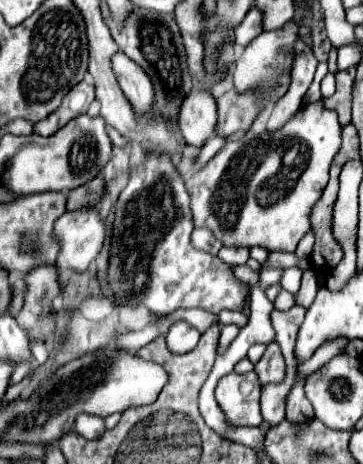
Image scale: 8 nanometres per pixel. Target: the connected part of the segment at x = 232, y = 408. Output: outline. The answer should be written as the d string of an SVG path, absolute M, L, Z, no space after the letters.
M230 372L216 386L216 402L230 426L260 426L260 380L256 372Z

